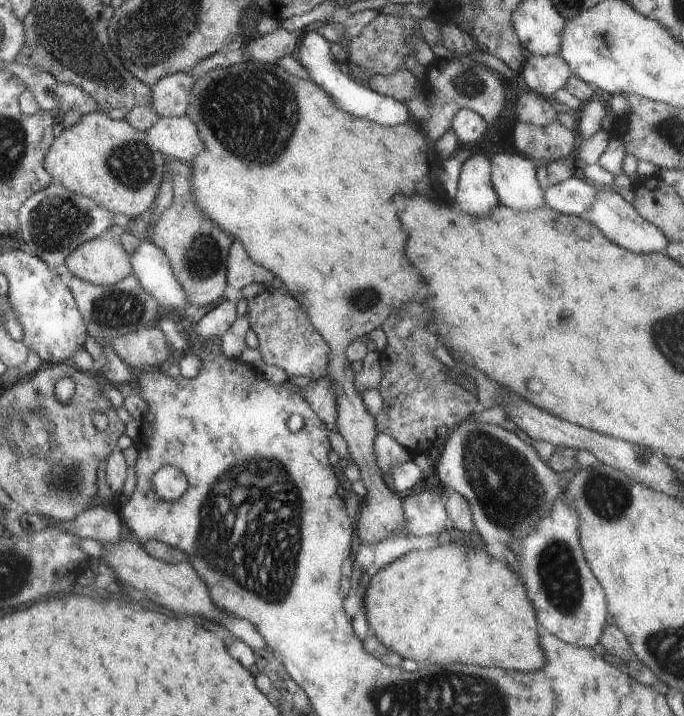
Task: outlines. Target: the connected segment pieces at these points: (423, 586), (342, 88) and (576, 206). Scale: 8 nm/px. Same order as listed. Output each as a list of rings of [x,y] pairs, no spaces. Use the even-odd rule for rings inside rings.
[[[439,544],[435,548],[426,550],[410,550],[391,562],[384,562],[384,568],[369,570],[369,580],[361,598],[361,607],[367,623],[367,630],[373,634],[385,648],[391,652],[395,650],[397,656],[409,658],[419,664],[433,664],[433,662],[463,662],[463,664],[477,664],[477,666],[499,666],[505,670],[539,670],[545,664],[543,650],[539,648],[539,629],[535,622],[535,610],[531,608],[531,602],[525,596],[525,590],[521,586],[521,578],[503,562],[495,560],[493,556],[486,554],[484,550],[477,552],[460,551],[461,544]]]
[[[302,30],[297,48],[298,50],[294,53],[293,58],[307,72],[307,80],[311,81],[315,86],[319,86],[331,98],[331,102],[339,110],[343,110],[343,112],[347,112],[351,116],[371,120],[371,122],[377,122],[377,124],[387,127],[405,124],[407,122],[409,114],[411,113],[407,111],[404,103],[397,102],[391,97],[378,95],[376,92],[369,90],[367,85],[360,80],[343,74],[337,68],[337,64],[335,64],[329,50],[329,42],[321,34],[315,31]]]
[[[576,173],[542,191],[543,206],[556,210],[559,214],[578,216],[591,206],[593,196],[599,192],[599,188],[585,182],[585,179]]]

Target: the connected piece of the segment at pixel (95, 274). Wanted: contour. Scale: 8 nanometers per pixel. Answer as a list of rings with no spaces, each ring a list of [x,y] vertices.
[[[102,236],[85,240],[67,254],[63,264],[69,277],[77,277],[93,285],[111,285],[131,274],[128,252],[119,243]]]

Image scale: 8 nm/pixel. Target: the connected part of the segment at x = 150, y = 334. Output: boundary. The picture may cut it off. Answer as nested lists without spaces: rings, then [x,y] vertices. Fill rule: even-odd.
[[[155,323],[112,340],[109,345],[121,362],[129,366],[157,366],[168,364],[171,359],[161,329]]]

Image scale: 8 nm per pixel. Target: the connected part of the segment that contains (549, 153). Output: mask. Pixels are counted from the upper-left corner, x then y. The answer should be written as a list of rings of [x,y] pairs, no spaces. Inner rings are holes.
[[[519,121],[511,129],[511,144],[519,154],[534,162],[568,161],[577,150],[577,136],[558,122],[533,126]]]

